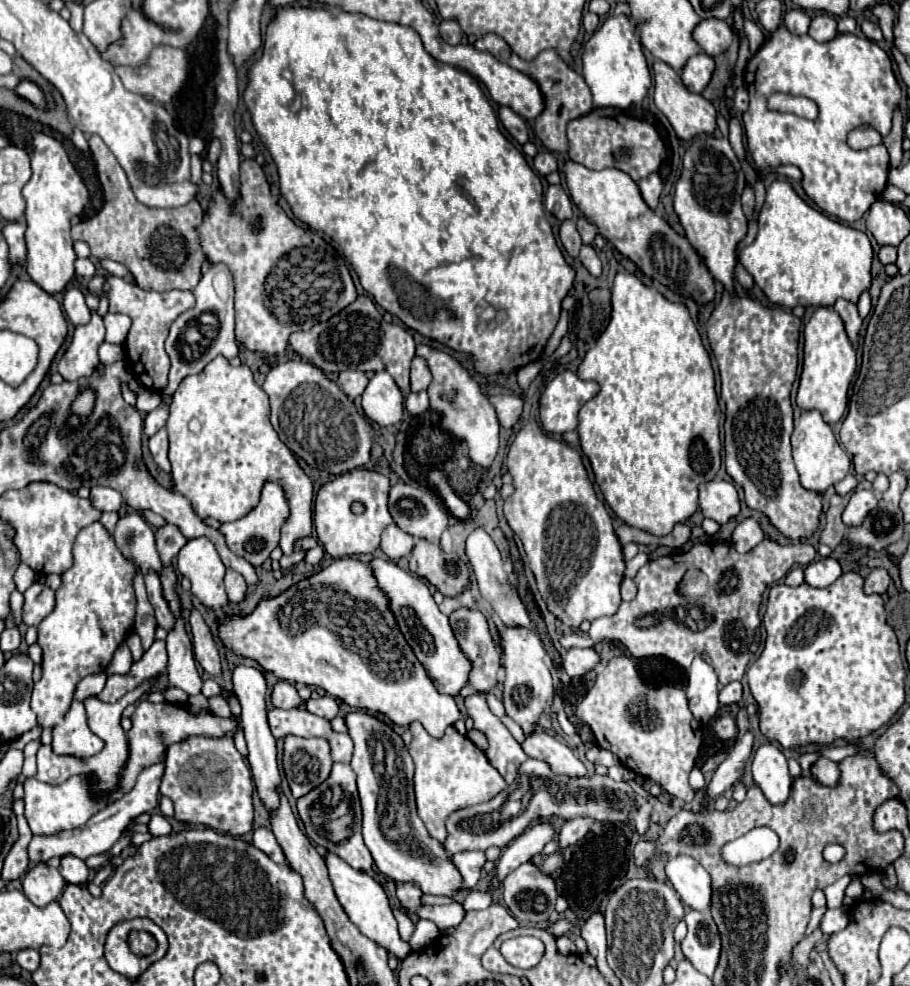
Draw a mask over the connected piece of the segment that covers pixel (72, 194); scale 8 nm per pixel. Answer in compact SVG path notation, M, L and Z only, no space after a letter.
M49 134L33 136L31 152L33 176L23 188L25 198L25 240L27 240L27 272L35 284L47 294L59 294L75 276L75 250L71 238L71 218L79 216L89 204L89 192L75 172L63 144Z

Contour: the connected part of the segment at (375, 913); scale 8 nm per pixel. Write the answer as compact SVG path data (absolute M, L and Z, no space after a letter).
M327 852L325 854L325 864L329 870L329 878L333 882L333 890L343 906L343 910L347 912L349 920L371 940L375 940L377 944L381 944L383 948L387 948L389 952L393 952L399 958L405 958L409 954L409 944L401 940L399 932L397 932L397 920L393 916L393 910L389 906L389 898L383 890L383 886L371 878L367 872L363 870L355 870L351 868L345 860L341 860L337 854Z

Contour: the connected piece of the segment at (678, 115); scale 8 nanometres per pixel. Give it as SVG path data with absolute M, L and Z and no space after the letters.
M655 60L653 62L653 76L655 76L655 94L653 94L655 106L667 116L667 120L671 122L671 126L679 138L691 140L699 134L711 134L717 128L717 124L715 124L717 110L713 108L713 104L709 100L705 100L701 94L691 94L683 86L677 70L673 70L669 64L665 64L661 60Z

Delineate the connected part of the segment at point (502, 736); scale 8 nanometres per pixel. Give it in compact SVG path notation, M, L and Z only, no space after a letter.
M477 692L477 694L467 696L465 708L467 708L467 714L475 722L475 728L479 732L483 732L489 740L489 748L485 754L487 754L491 766L503 776L503 780L507 784L511 784L517 778L519 766L529 756L523 752L521 744L511 736L507 726L491 712L485 692Z

